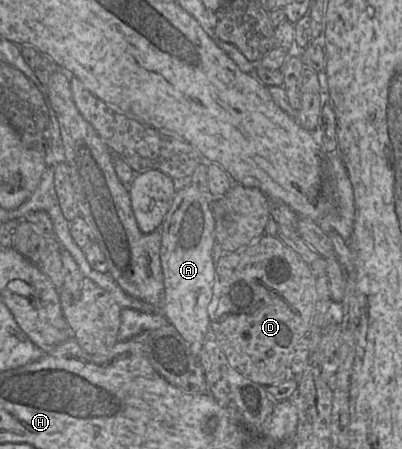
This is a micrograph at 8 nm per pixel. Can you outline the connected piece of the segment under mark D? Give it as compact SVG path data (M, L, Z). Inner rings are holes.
M264 233L253 243L234 252L225 252L215 265L215 281L213 286L212 300L208 306L210 318L210 336L213 337L223 353L225 354L230 365L242 374L244 377L262 386L272 386L280 384L292 378L292 362L296 355L297 346L302 339L308 335L312 320L316 311L317 289L316 278L302 258L294 252L289 246L278 238Z

